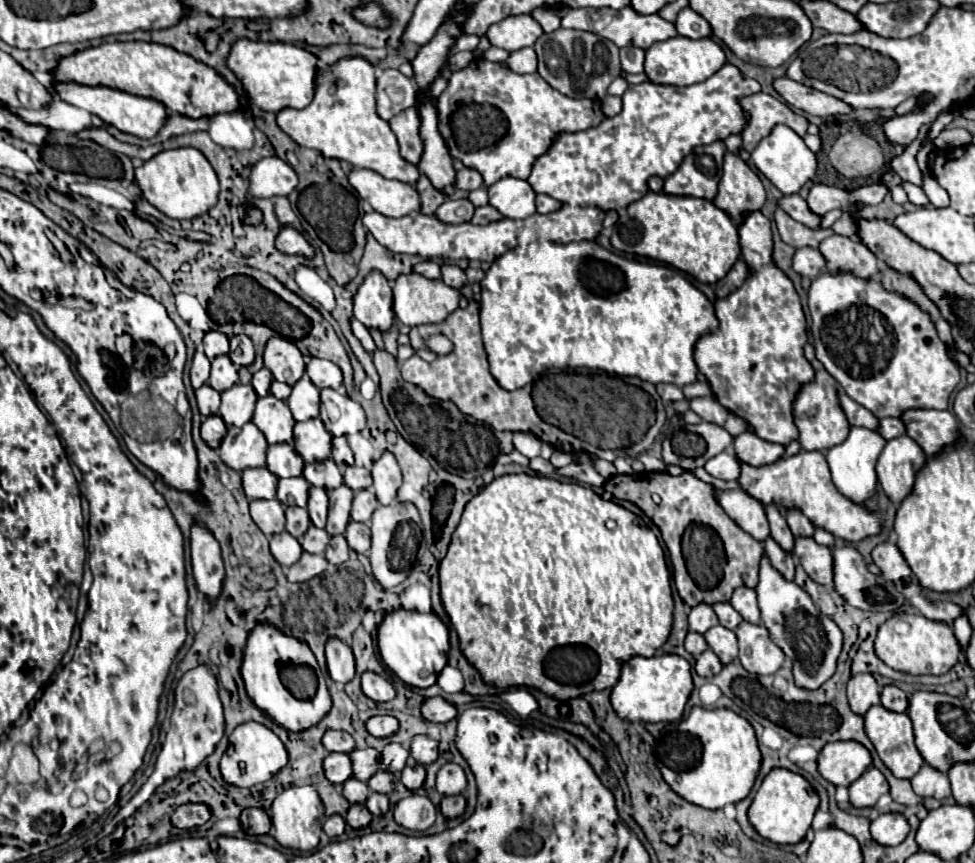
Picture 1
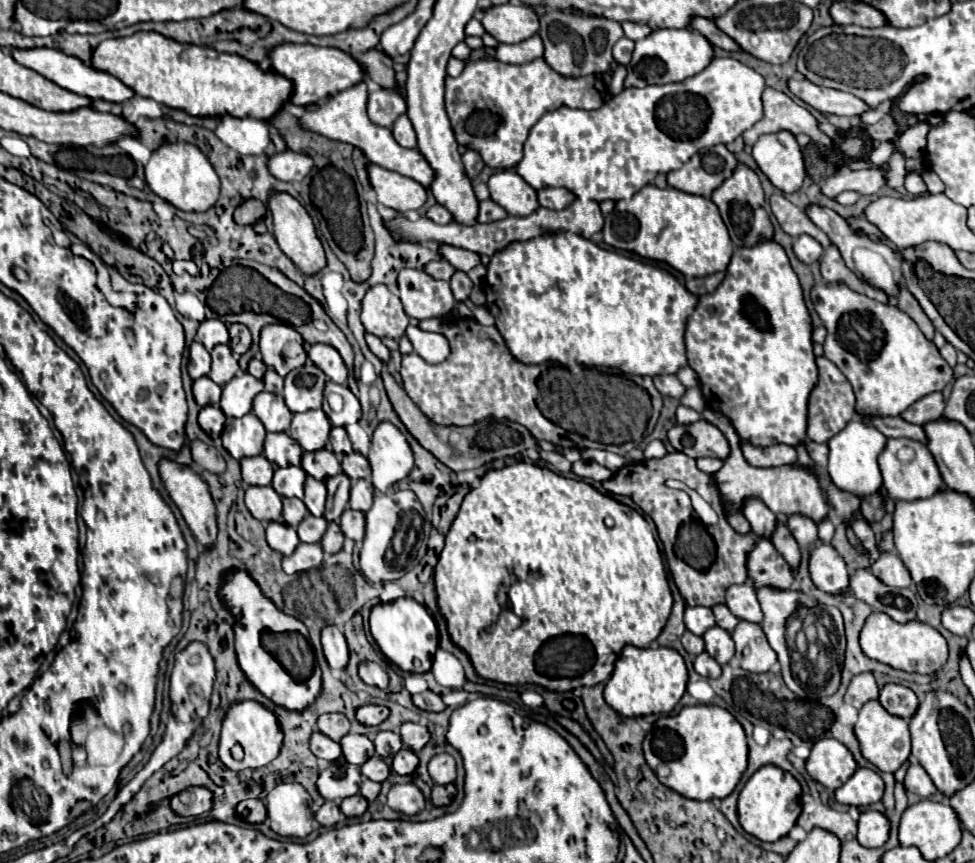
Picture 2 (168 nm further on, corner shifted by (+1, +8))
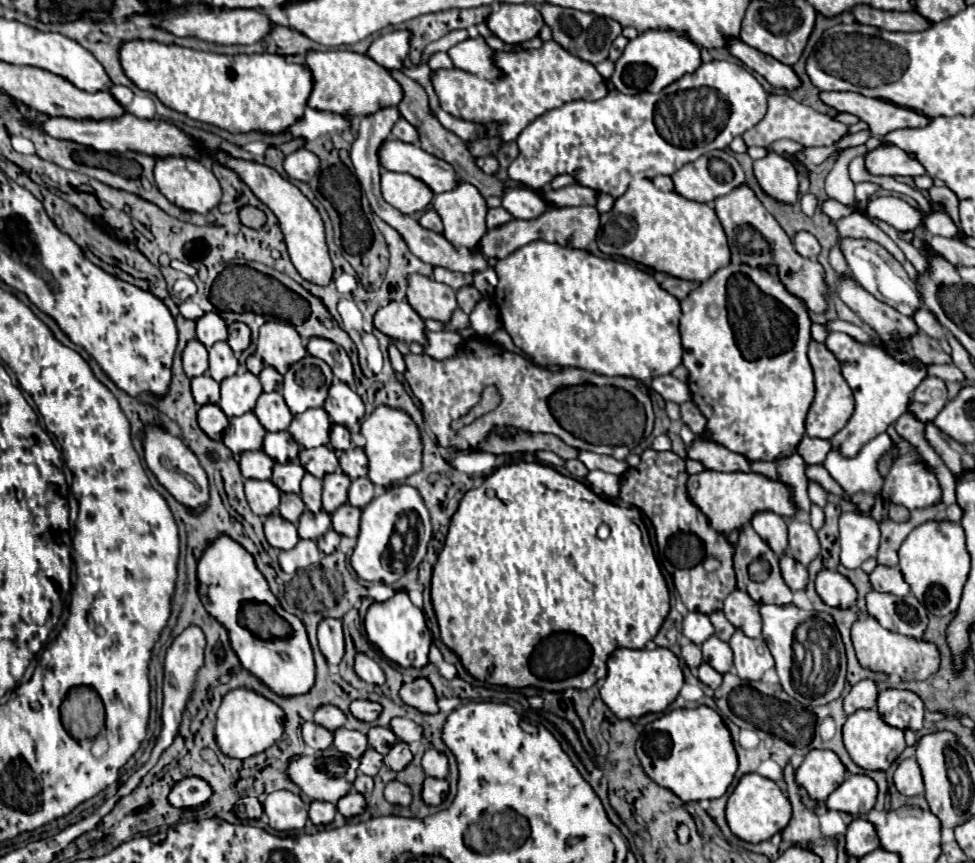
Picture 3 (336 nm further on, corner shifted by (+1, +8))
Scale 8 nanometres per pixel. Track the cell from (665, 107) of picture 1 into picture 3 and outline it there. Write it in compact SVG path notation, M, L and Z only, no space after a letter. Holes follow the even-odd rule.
M730 61L702 63L694 73L680 77L662 93L624 95L612 89L608 97L600 101L572 101L558 109L550 109L542 115L542 121L532 121L518 135L516 143L520 155L512 161L508 173L510 179L540 189L566 171L574 175L580 185L592 187L600 193L610 193L616 199L626 191L630 179L672 175L676 169L696 161L700 155L728 147L736 135L742 135L766 115L766 99L768 93L764 87L742 65Z

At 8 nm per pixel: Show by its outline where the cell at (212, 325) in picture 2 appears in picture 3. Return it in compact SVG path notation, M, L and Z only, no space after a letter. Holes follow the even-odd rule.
M206 313L204 317L200 317L196 321L196 339L202 341L208 349L216 343L216 341L224 341L228 337L226 331L226 323L218 313Z

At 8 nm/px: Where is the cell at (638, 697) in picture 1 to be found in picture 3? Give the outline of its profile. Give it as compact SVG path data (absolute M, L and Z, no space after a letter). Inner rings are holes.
M616 649L608 659L608 675L600 687L600 697L618 719L634 719L664 711L676 699L682 685L680 661L670 649Z

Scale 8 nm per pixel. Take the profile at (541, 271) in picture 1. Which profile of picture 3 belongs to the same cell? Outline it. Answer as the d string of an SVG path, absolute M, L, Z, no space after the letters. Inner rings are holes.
M532 241L506 259L500 259L496 263L496 273L498 273L498 287L494 293L494 303L500 309L500 317L504 323L506 333L512 337L514 345L524 351L528 357L532 357L534 363L538 365L562 365L562 367L578 367L586 371L594 371L600 375L608 377L634 377L642 383L652 381L658 375L668 375L672 369L676 369L682 363L682 343L680 343L680 333L678 333L678 321L680 321L680 301L672 297L668 291L664 291L652 275L646 271L630 265L630 263L620 263L612 259L600 259L594 257L588 251L582 249L570 249L570 247L560 247L556 243L546 243L546 241Z

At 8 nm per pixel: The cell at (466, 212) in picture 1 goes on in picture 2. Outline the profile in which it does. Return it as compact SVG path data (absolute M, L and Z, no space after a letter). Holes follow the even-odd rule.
M440 203L432 205L432 207L428 209L426 217L430 217L432 221L436 221L436 223L440 223L440 225L446 225L446 223L450 223L450 221L454 219L454 215L452 215L452 213L450 213L446 207L442 207Z

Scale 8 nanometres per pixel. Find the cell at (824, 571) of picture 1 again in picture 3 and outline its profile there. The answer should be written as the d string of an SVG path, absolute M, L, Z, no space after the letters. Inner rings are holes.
M820 571L816 577L816 591L828 607L848 609L856 603L854 585L836 571Z

